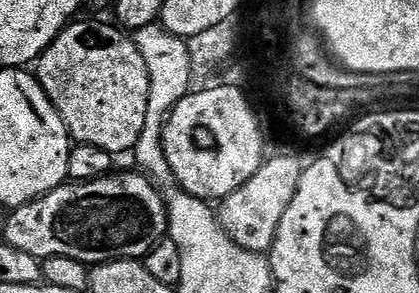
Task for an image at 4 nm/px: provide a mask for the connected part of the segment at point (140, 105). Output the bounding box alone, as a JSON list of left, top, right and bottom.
[37,22,149,153]

